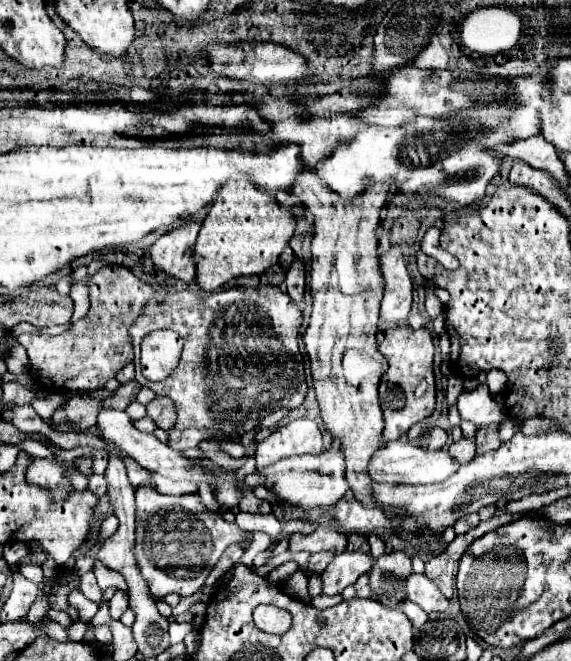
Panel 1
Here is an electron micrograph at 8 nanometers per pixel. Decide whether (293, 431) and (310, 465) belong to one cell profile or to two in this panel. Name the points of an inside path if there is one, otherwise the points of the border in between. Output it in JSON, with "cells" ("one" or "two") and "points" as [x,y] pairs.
{"cells":"two","points":[[256,472],[262,473],[267,467],[275,465],[275,463],[280,462],[284,458],[303,456],[304,454],[321,454],[325,449]]}

